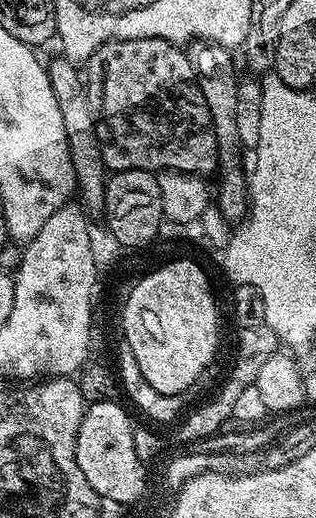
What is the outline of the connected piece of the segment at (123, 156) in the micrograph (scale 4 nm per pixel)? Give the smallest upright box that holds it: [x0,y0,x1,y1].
[85,37,219,175]

